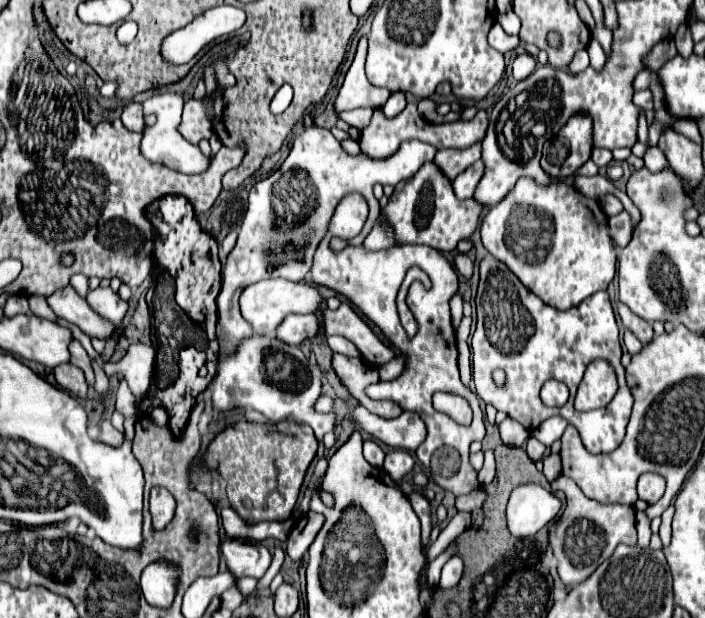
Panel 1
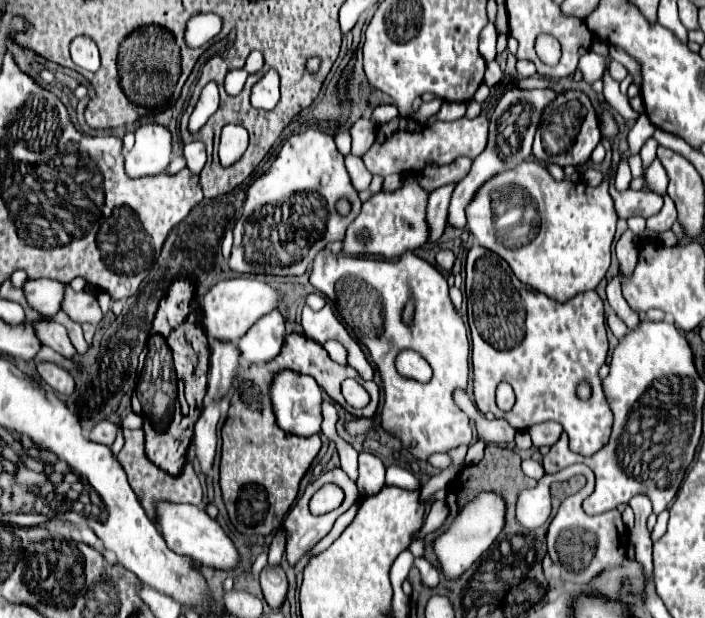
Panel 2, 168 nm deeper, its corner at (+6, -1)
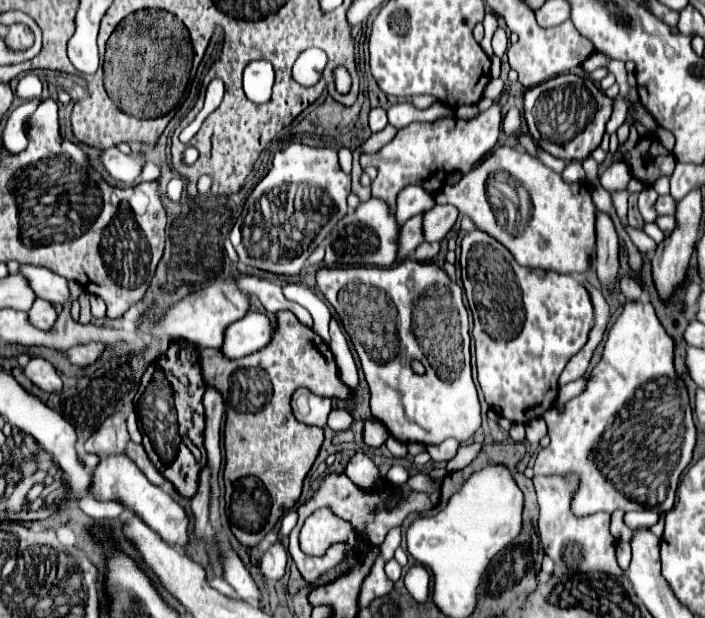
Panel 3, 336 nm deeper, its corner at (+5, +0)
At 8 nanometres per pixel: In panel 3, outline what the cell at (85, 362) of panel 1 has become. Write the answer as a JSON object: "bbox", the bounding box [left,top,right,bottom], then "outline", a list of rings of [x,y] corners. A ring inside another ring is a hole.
{"bbox":[29,299,57,329],"outline":[[[37,299],[29,309],[29,319],[37,329],[53,329],[57,321],[57,311],[49,301]]]}

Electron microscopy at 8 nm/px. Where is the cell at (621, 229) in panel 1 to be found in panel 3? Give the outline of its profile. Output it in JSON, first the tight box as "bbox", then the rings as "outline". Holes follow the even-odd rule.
{"bbox":[655,197,675,215],"outline":[[[659,197],[655,201],[655,211],[659,215],[673,215],[675,213],[675,201],[671,197]]]}

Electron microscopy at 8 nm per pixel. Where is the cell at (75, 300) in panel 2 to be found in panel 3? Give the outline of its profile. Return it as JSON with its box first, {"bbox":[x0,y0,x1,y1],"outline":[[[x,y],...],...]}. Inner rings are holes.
{"bbox":[21,265,69,305],"outline":[[[21,265],[21,273],[27,277],[31,289],[37,293],[37,297],[47,299],[53,305],[65,305],[69,295],[67,279],[59,277],[57,273],[51,273],[49,269],[43,267],[33,267],[33,265]]]}

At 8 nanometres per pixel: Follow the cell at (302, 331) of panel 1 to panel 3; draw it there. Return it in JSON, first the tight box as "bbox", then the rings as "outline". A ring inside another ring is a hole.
{"bbox":[221,313,273,359],"outline":[[[247,313],[247,317],[235,321],[225,331],[225,343],[221,351],[229,359],[239,359],[257,353],[269,345],[273,323],[265,313]]]}

